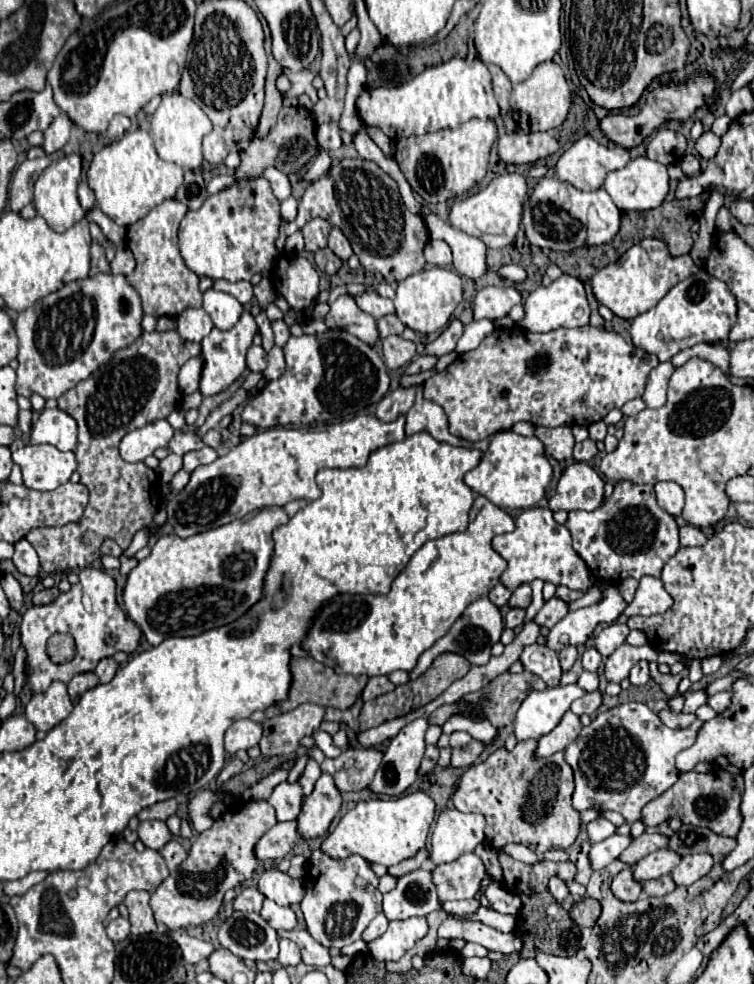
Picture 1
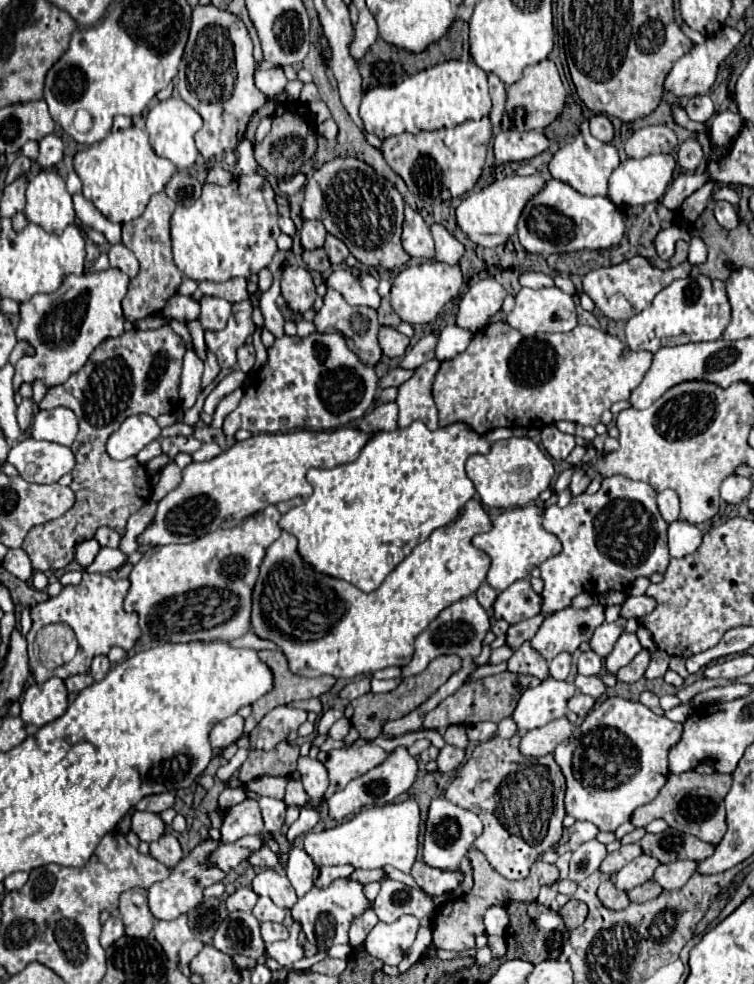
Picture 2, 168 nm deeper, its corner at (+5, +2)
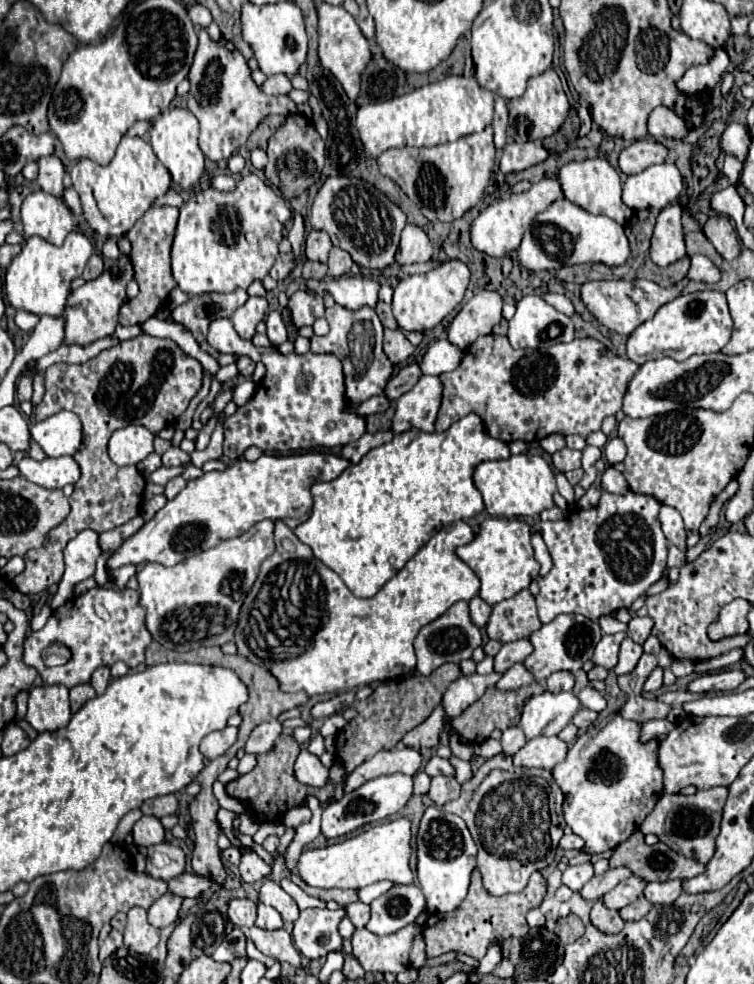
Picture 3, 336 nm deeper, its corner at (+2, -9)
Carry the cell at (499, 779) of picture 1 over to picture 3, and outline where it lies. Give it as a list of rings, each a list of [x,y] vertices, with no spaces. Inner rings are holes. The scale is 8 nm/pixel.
[[[498,754],[494,758],[488,758],[474,772],[474,776],[462,784],[462,794],[456,800],[446,802],[440,808],[442,812],[452,812],[460,816],[468,824],[478,844],[478,868],[482,872],[484,888],[494,896],[504,896],[508,892],[522,892],[532,872],[544,870],[546,866],[552,864],[558,842],[564,834],[562,830],[566,826],[562,804],[564,804],[564,794],[552,778],[538,776],[528,768],[516,768],[512,764],[512,756]]]

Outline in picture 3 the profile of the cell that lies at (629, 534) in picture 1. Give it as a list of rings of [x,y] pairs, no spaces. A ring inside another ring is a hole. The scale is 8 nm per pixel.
[[[602,492],[602,498],[598,502],[598,506],[594,508],[588,508],[588,510],[582,510],[582,508],[576,508],[576,510],[570,510],[562,520],[554,520],[554,522],[538,522],[534,526],[534,530],[540,530],[542,532],[542,538],[548,546],[548,552],[552,556],[552,570],[544,576],[544,578],[538,578],[538,584],[540,584],[540,594],[536,598],[536,604],[538,604],[538,616],[540,616],[540,622],[546,624],[550,620],[554,620],[558,614],[582,614],[590,620],[598,620],[602,614],[614,614],[616,610],[620,608],[628,608],[638,596],[644,594],[644,590],[648,586],[652,586],[654,582],[658,582],[666,570],[666,554],[668,554],[668,540],[660,528],[660,522],[658,522],[658,510],[660,510],[660,502],[654,500],[654,496],[644,496],[644,494],[634,494],[634,492],[626,492],[626,494],[610,494],[610,492]]]

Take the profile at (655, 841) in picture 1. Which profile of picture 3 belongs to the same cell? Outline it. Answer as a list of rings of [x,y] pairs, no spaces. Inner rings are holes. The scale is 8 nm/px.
[[[626,866],[620,868],[612,868],[608,872],[604,872],[602,876],[594,876],[584,888],[582,888],[582,898],[586,900],[598,900],[602,898],[606,892],[610,892],[616,884],[620,884],[622,880],[626,880],[628,876],[632,876],[632,872]]]

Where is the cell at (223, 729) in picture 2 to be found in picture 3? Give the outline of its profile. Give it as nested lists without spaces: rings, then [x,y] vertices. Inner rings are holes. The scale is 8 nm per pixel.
[[[228,726],[224,730],[218,730],[218,732],[212,732],[208,734],[202,744],[200,744],[200,752],[204,754],[204,758],[208,760],[214,760],[218,756],[222,756],[238,738],[238,728],[234,726]]]

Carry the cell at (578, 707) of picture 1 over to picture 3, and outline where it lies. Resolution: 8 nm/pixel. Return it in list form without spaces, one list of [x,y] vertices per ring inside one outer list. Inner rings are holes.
[[[580,708],[578,712],[576,712],[576,716],[574,716],[574,724],[580,728],[580,730],[586,730],[594,720],[598,718],[598,714],[594,712],[594,710],[588,710],[588,708]]]

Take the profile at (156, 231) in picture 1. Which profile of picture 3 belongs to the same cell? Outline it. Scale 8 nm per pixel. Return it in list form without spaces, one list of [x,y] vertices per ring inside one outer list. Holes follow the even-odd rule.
[[[152,204],[150,210],[146,212],[146,216],[142,216],[134,224],[134,228],[126,234],[132,244],[130,260],[134,266],[134,278],[140,284],[140,292],[136,298],[128,300],[120,308],[120,324],[122,326],[142,324],[148,318],[156,316],[156,312],[162,310],[164,304],[168,302],[170,292],[176,288],[176,280],[172,278],[172,268],[170,268],[170,248],[172,248],[172,238],[176,232],[176,222],[178,222],[178,208]]]

